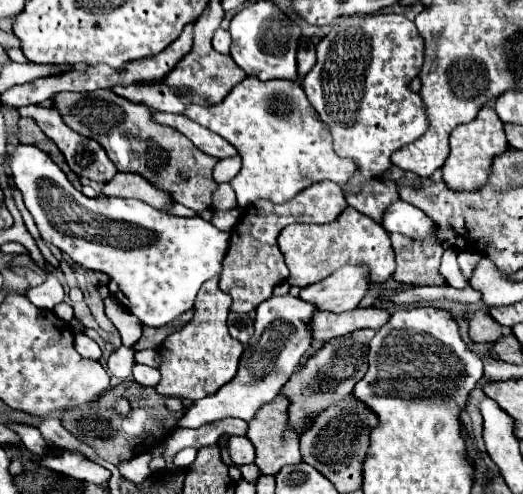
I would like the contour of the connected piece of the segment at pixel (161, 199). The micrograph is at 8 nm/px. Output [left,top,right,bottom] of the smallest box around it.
[103,173,175,209]

